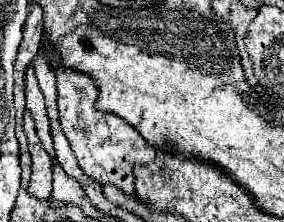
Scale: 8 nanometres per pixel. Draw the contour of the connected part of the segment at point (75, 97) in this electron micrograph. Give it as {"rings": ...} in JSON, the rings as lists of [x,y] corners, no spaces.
{"rings":[[[56,62],[52,68],[54,68],[56,80],[58,80],[60,126],[62,126],[64,136],[70,142],[70,148],[78,160],[78,166],[84,170],[86,176],[96,180],[100,186],[114,184],[126,196],[136,196],[132,170],[136,164],[146,166],[146,164],[154,162],[156,150],[150,148],[150,144],[136,132],[136,128],[126,124],[126,120],[122,120],[114,114],[98,112],[94,108],[96,86],[90,84],[88,76],[84,76],[82,72],[66,70],[60,66],[60,62]]]}

